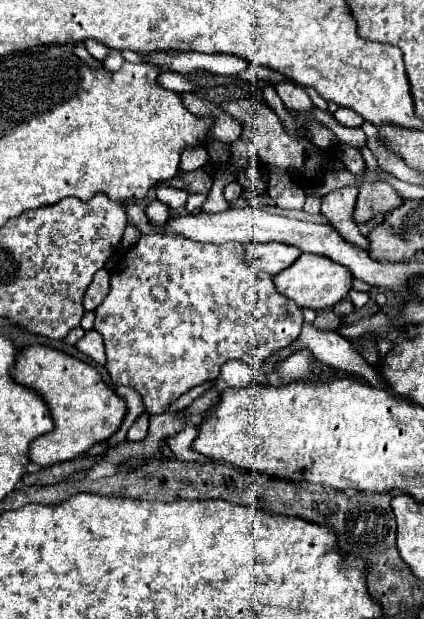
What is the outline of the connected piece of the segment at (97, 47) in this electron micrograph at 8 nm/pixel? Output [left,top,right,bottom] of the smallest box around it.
[83,40,109,62]

